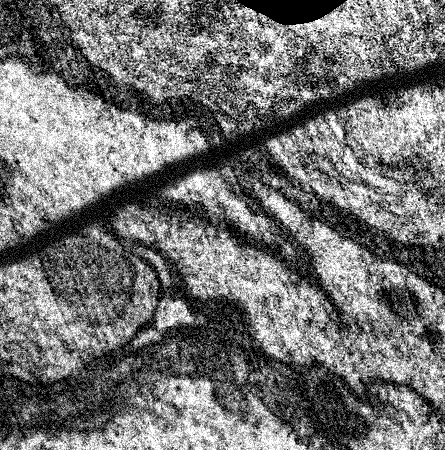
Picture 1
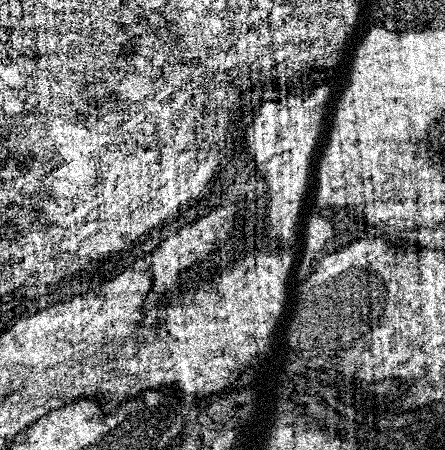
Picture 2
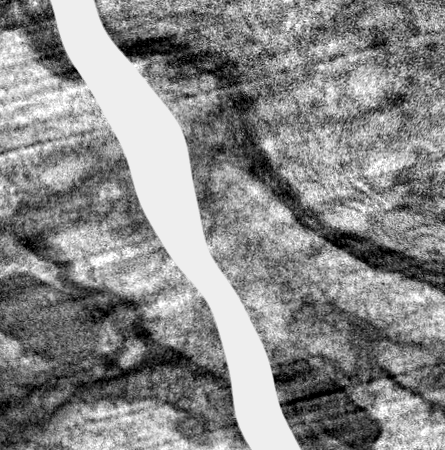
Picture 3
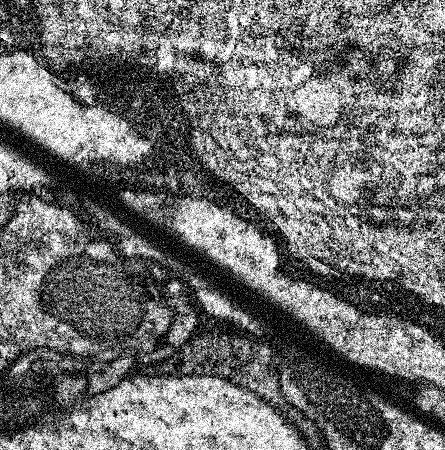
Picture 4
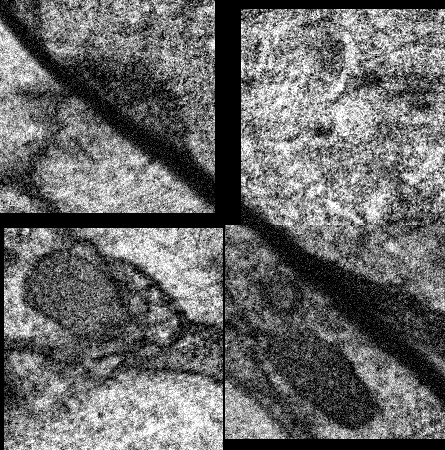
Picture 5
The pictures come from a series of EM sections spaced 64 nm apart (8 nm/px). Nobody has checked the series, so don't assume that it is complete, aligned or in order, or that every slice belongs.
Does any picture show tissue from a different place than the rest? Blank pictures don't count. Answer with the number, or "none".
none

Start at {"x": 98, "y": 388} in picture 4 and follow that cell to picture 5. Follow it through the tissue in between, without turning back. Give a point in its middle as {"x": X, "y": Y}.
{"x": 102, "y": 367}

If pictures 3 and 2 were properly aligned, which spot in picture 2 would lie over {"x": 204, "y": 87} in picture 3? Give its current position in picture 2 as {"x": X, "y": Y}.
{"x": 277, "y": 116}

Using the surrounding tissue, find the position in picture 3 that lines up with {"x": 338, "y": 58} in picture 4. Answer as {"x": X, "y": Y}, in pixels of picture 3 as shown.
{"x": 399, "y": 39}

